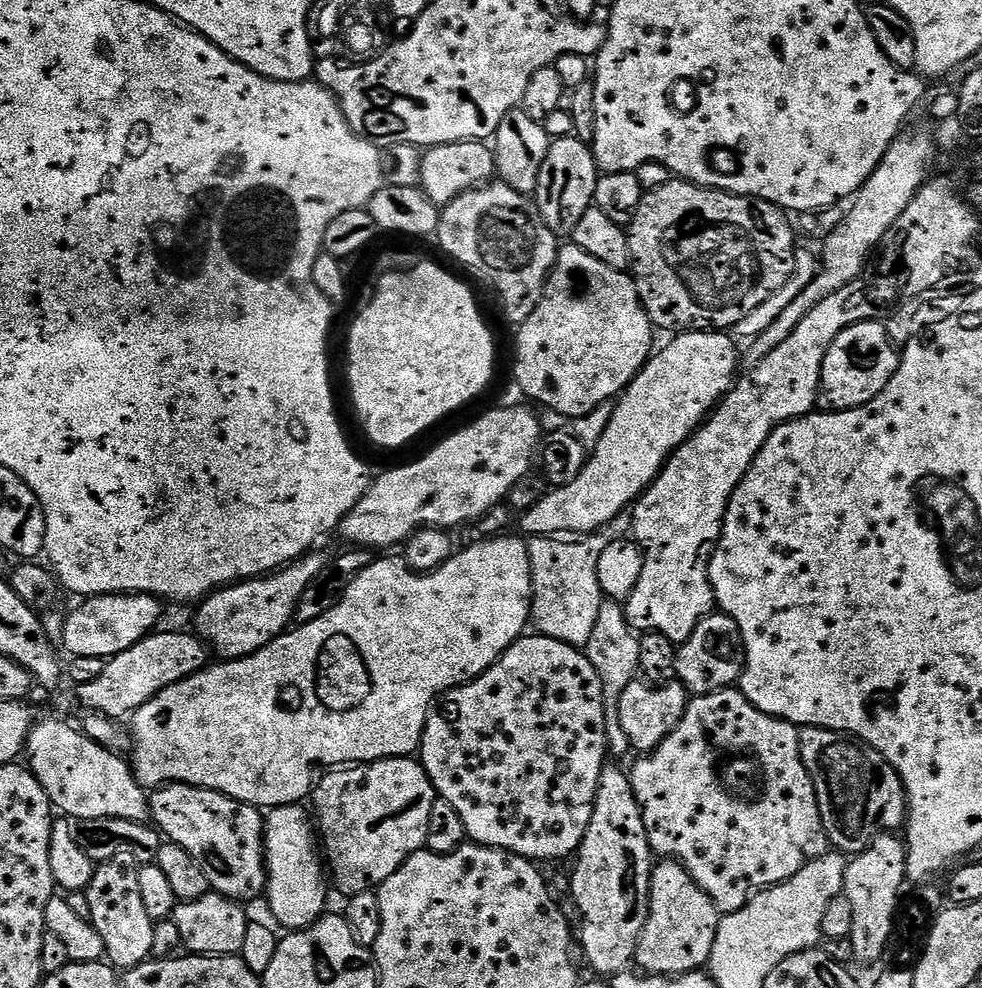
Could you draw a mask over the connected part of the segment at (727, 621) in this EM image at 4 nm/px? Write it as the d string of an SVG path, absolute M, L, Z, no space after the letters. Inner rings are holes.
M716 610L698 622L694 634L676 649L676 680L688 689L692 696L705 696L731 688L744 673L744 639L738 630L738 622Z

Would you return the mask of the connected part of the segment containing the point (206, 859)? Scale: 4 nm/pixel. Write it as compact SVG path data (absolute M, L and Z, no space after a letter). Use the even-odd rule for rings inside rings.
M165 784L150 796L151 823L202 866L213 893L237 902L263 897L268 887L268 865L264 863L265 819L265 813L254 805L243 804L209 788Z

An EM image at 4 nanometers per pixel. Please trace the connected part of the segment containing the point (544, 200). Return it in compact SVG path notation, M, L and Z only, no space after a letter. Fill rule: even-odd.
M575 135L553 139L548 145L546 162L542 162L542 170L538 174L538 186L534 193L536 205L540 208L540 217L546 222L546 226L558 238L571 237L574 226L586 214L588 208L593 207L598 191L598 169L596 158L592 154L591 147L577 140Z

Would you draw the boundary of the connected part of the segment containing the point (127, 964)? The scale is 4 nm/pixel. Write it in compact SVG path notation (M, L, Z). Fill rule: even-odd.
M117 858L101 863L86 889L90 902L90 920L94 930L98 930L98 935L102 937L107 963L117 970L133 968L149 959L154 946L154 922L150 914L146 914L146 906L142 902L137 869L131 863L128 865L124 862Z

